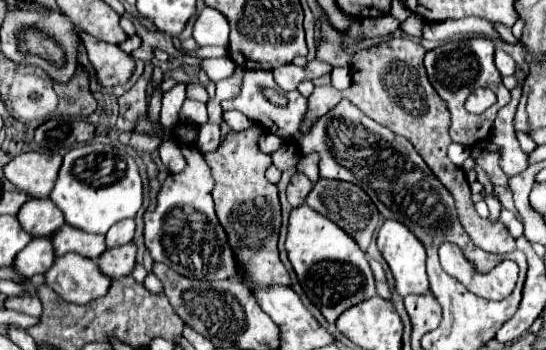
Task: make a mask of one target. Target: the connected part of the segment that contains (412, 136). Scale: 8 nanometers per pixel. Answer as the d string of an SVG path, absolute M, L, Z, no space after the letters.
M390 38L388 42L380 42L380 44L358 50L352 58L350 88L348 90L314 90L308 96L308 110L300 129L302 132L309 132L320 114L334 108L342 98L348 98L368 118L376 120L378 124L390 128L396 134L402 134L404 138L412 142L412 146L424 158L428 168L434 172L434 176L452 194L456 202L456 210L458 210L458 220L462 222L466 234L472 238L472 242L478 248L486 252L496 252L496 254L514 252L516 238L510 234L510 230L502 222L492 224L490 220L484 220L478 216L474 202L470 198L470 186L468 186L464 170L454 166L446 156L446 148L452 142L448 136L450 112L428 80L426 68L422 64L424 54L426 54L426 48L420 42L414 42L410 38Z

